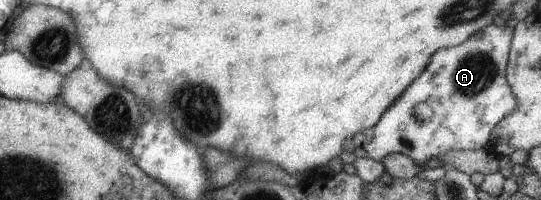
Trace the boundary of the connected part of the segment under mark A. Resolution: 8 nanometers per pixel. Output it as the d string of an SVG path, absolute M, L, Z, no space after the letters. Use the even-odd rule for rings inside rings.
M495 22L486 26L478 33L457 46L443 48L426 66L422 74L415 78L415 86L386 110L379 122L366 130L359 130L351 140L356 158L369 158L381 163L388 154L403 154L417 164L423 166L425 162L447 150L475 151L487 149L493 139L494 126L503 118L518 108L518 99L511 91L510 84L505 82L505 62L509 62L510 42L513 31L509 26L497 26ZM417 104L427 104L431 108L431 116L417 118L413 108Z

